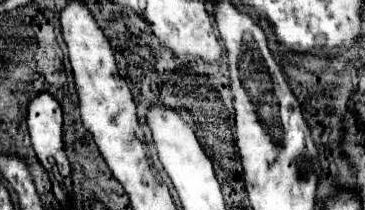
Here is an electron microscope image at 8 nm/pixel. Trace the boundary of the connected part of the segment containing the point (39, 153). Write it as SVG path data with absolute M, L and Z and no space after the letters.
M40 93L38 97L34 97L28 107L26 123L28 123L32 147L40 163L50 171L50 157L54 157L64 179L70 179L72 165L66 155L66 143L62 131L64 121L58 101L48 93Z

